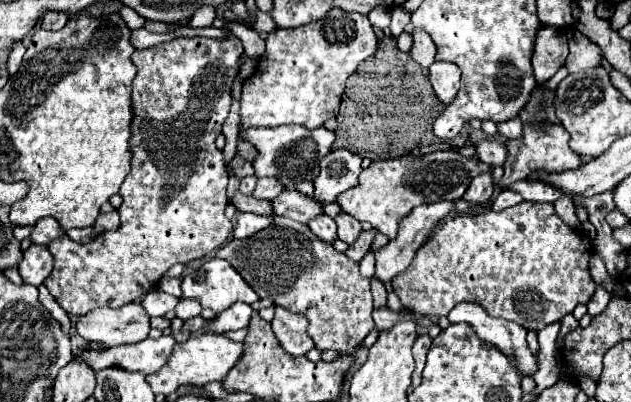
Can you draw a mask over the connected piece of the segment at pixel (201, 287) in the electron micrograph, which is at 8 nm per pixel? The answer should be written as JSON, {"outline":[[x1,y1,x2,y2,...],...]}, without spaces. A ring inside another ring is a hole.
{"outline":[[219,258,205,262,199,270,191,270,181,280,181,290,185,298,195,298,203,308,211,308,215,312,227,310,233,302,253,304,259,300,253,288,233,270,233,266]]}

